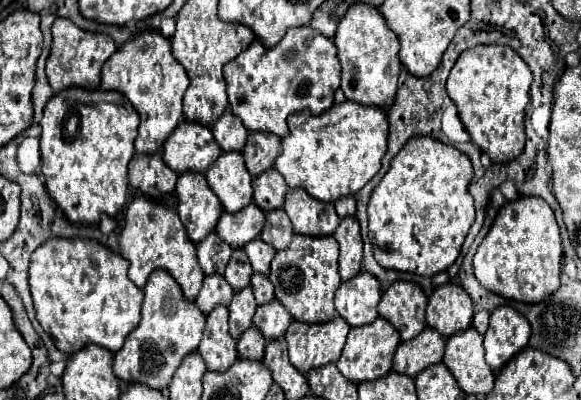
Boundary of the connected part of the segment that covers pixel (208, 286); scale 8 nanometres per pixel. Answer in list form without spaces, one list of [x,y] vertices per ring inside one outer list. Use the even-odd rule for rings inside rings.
[[[213,274],[213,276],[205,276],[203,288],[199,290],[199,296],[195,298],[195,304],[199,306],[199,310],[203,314],[209,314],[215,306],[229,306],[233,298],[233,288],[229,286],[229,282],[225,282],[223,276]]]

